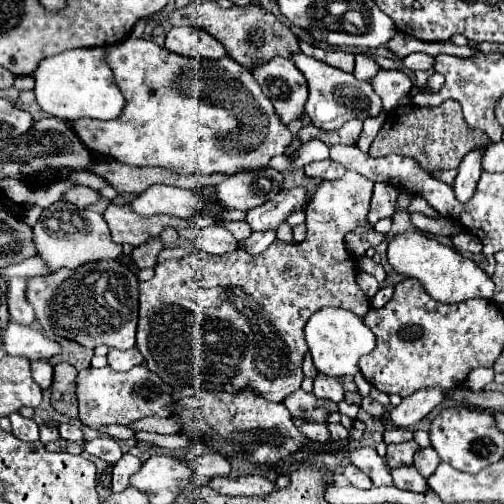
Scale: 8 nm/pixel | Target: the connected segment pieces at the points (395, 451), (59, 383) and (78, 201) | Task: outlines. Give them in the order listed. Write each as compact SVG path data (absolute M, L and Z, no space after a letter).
M406 441L406 443L398 443L398 445L388 445L388 453L386 453L386 461L388 467L404 467L404 465L412 465L412 457L418 451L418 443L416 441Z
M58 363L54 367L54 383L52 383L52 407L70 417L78 417L78 397L76 397L76 375L78 371L70 363Z
M76 185L76 187L72 187L70 191L66 191L62 197L64 197L66 201L74 203L78 209L86 209L88 205L96 203L102 195L100 195L100 191L94 191L94 189L90 189L90 187Z

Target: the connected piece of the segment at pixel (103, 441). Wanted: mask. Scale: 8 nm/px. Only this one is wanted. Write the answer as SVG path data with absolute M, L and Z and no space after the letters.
M102 435L98 439L92 439L92 441L86 441L84 445L84 451L90 453L90 455L96 455L100 459L104 459L106 463L118 463L120 457L122 457L122 449L118 445L118 441L114 441L112 437L108 435Z

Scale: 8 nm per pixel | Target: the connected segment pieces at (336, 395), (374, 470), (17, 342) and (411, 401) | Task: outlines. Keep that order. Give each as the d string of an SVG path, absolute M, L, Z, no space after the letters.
M318 373L314 377L314 395L340 403L344 399L344 389L342 389L342 385L340 385L338 379L332 379L328 375Z
M360 447L356 451L352 451L348 455L350 463L360 467L360 471L364 471L374 485L390 485L392 477L390 477L390 469L384 465L384 461L378 457L376 449L372 447Z
M10 321L4 331L4 349L8 355L20 355L30 361L50 359L62 351L62 345L48 339L34 325L20 325Z
M430 387L420 389L410 397L404 397L398 407L390 411L390 419L396 427L414 427L418 425L432 409L436 409L446 397L446 389Z

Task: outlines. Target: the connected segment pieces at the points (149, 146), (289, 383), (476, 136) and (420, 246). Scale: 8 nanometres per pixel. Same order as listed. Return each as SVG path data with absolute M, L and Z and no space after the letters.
M128 37L120 43L114 43L114 45L108 45L106 47L106 61L110 65L110 69L114 71L114 77L116 77L116 83L120 87L120 91L124 93L126 97L126 111L116 119L116 121L106 121L102 125L102 121L96 121L96 119L82 119L78 123L74 123L74 131L76 135L82 139L82 143L86 143L86 147L102 153L102 155L110 155L126 165L132 165L132 167L166 167L174 173L226 173L226 175L236 175L238 171L258 171L258 169L264 169L272 157L276 155L284 155L286 149L290 147L294 135L292 131L288 129L288 125L284 125L280 121L280 115L274 111L270 99L262 93L260 85L256 83L256 79L252 77L252 71L242 67L240 63L236 63L234 59L230 57L222 57L222 59L196 59L196 57L182 57L178 53L172 53L172 51L166 51L164 47L158 47L154 41L148 41L148 39L140 39L140 37Z
M346 171L344 177L336 181L322 181L306 211L308 235L302 243L274 241L260 255L250 255L244 249L224 255L198 251L178 261L156 265L156 275L140 283L140 319L136 333L136 347L144 355L148 369L170 385L198 387L204 391L250 389L268 401L284 401L304 379L302 359L308 351L304 325L308 317L332 305L354 311L360 317L370 309L370 299L358 289L356 261L344 245L344 235L368 225L366 217L372 187L372 181L354 171Z
M444 101L438 107L418 107L414 103L400 105L388 113L386 123L378 137L374 139L368 153L386 155L386 153L402 153L412 159L418 159L422 169L438 171L438 169L454 169L460 159L474 147L486 147L488 135L480 129L472 129L466 125L462 117L462 109L454 101Z
M408 231L394 237L388 247L388 261L396 273L418 279L440 303L460 303L474 297L492 299L494 295L494 281L484 269L480 269L472 259L462 257L456 249L442 245L434 237L426 237L418 231Z

